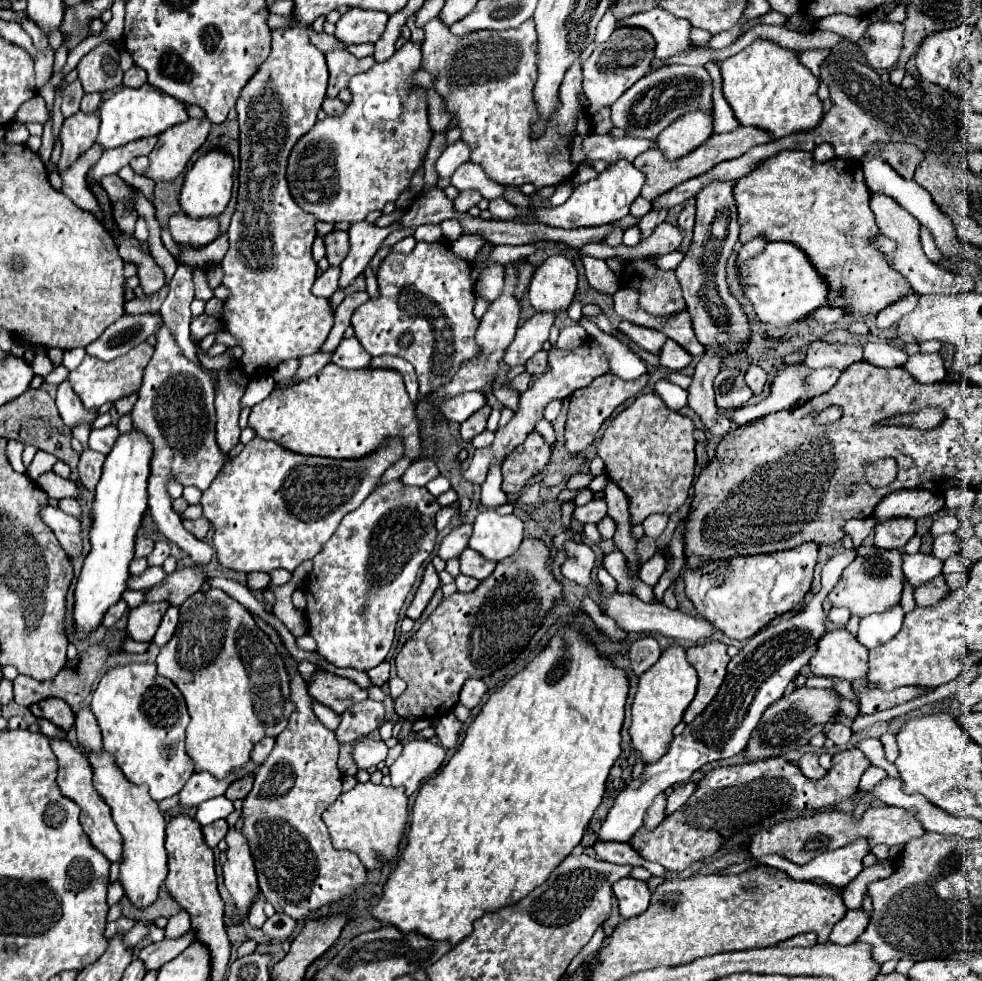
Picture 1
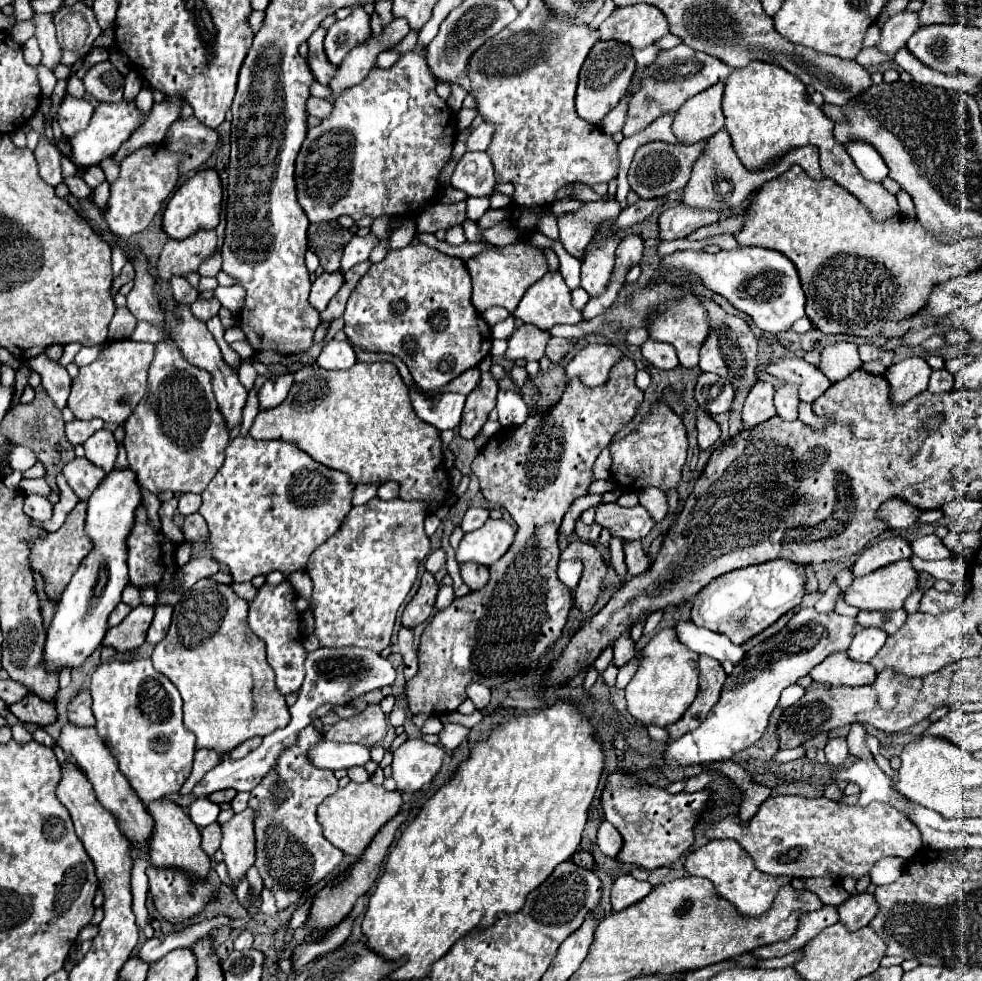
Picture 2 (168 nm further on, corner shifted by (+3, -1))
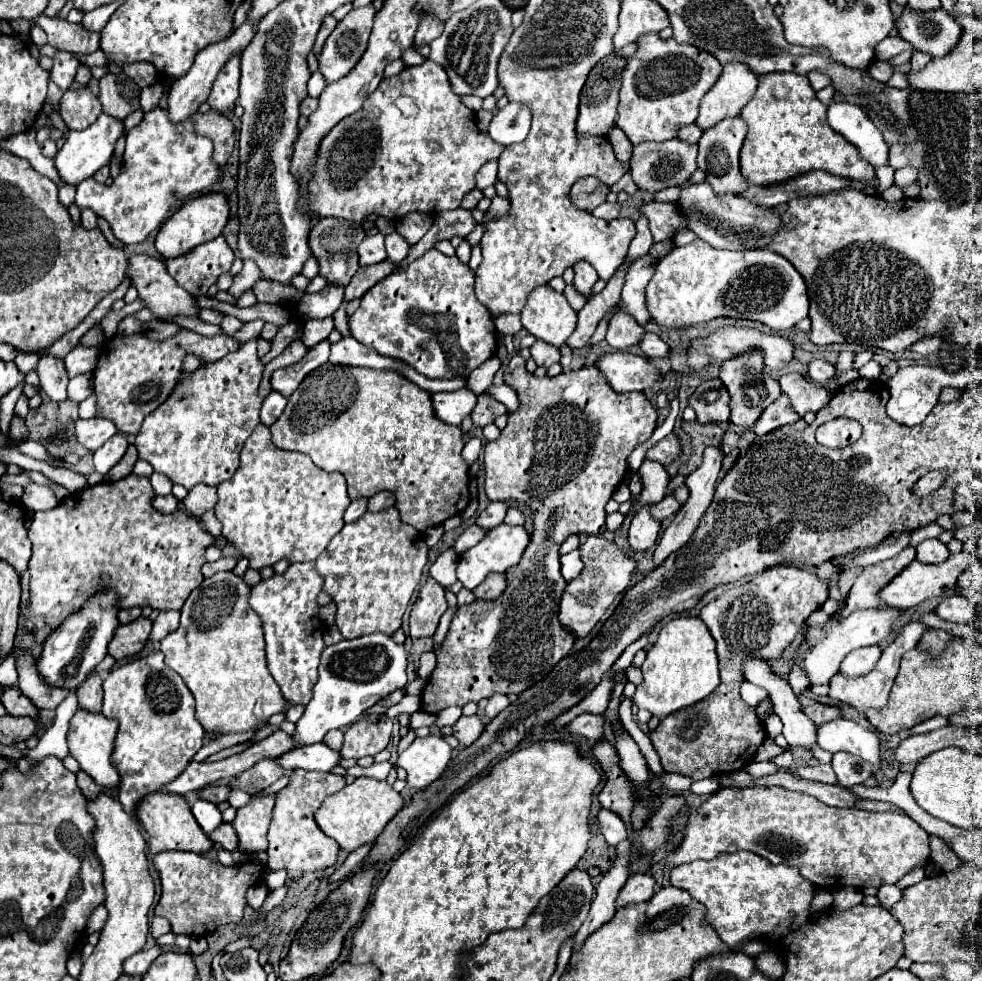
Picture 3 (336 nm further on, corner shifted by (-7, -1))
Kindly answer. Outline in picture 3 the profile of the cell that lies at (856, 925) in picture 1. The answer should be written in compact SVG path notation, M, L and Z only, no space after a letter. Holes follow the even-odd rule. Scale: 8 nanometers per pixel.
M883 885L883 887L879 887L877 897L879 897L879 901L881 901L881 907L891 909L897 901L901 901L903 889L897 887L897 885Z

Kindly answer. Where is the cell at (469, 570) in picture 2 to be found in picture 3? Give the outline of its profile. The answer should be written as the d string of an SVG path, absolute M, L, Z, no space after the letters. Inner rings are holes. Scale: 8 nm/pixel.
M491 573L491 577L487 577L487 581L483 581L479 587L475 587L473 593L477 599L495 601L497 597L503 595L505 587L507 587L507 577L501 573Z

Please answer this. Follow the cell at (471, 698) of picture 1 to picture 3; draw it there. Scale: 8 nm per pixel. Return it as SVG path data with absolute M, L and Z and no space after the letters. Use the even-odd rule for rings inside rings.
M493 695L493 697L489 699L487 707L485 707L485 713L487 713L487 717L493 719L493 717L499 715L507 705L509 705L509 699L507 699L505 695Z

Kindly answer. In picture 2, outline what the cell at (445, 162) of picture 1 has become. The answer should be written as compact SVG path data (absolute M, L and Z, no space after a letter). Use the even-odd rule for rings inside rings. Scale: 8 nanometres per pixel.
M481 123L467 139L465 147L467 147L467 153L471 151L485 151L489 141L491 141L491 135L493 135L493 127L489 123Z

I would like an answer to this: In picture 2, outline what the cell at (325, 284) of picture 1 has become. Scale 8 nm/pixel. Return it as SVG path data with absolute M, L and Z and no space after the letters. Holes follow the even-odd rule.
M333 271L333 273L323 273L315 279L313 287L311 287L311 295L309 295L309 303L317 309L323 311L327 307L327 303L331 301L331 297L339 291L343 283L343 275L341 271Z

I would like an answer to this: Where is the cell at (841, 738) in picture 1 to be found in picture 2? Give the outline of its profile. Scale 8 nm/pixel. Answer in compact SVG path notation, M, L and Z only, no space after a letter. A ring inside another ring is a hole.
M833 737L827 741L825 745L825 755L827 755L827 763L837 767L847 759L847 739L845 737Z

